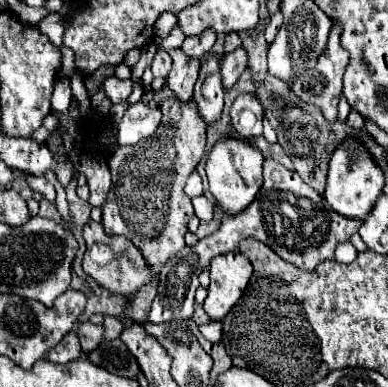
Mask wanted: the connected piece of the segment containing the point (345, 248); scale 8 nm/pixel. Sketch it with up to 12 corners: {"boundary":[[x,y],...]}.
{"boundary":[[349,241],[337,245],[335,259],[349,264],[355,260],[355,247]]}

